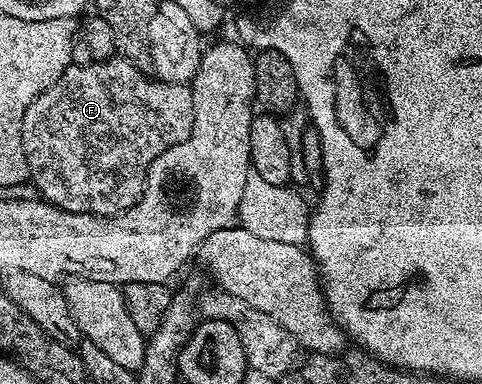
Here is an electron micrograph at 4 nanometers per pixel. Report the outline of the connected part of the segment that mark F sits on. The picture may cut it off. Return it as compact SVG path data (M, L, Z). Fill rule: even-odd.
M113 57L106 62L86 61L83 67L71 65L47 91L34 98L32 105L28 105L22 122L22 148L26 154L26 170L29 182L37 194L38 191L42 194L39 196L45 202L52 204L54 207L59 207L61 211L71 211L72 213L118 215L122 211L127 211L141 197L146 184L146 174L152 165L152 161L156 161L156 157L160 157L160 153L164 153L164 149L168 149L172 145L180 145L185 139L190 138L192 117L194 116L190 87L187 84L164 83L149 74L147 74L148 76L141 75L138 71L141 70L135 64L129 63L127 59L121 57Z

